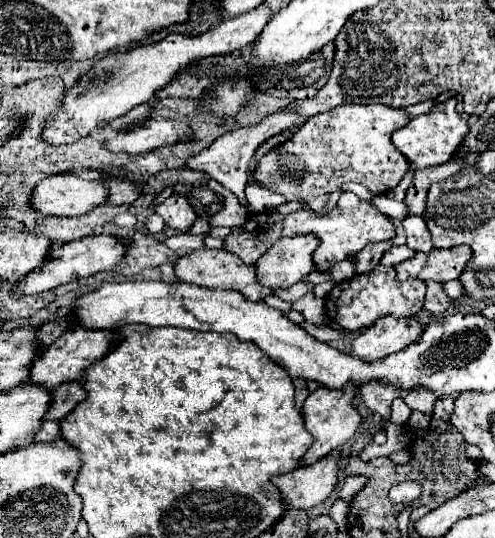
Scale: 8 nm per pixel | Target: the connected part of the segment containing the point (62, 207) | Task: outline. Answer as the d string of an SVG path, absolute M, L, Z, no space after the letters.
M54 174L34 188L30 206L46 216L82 216L100 206L106 196L104 178L84 180L78 176Z

